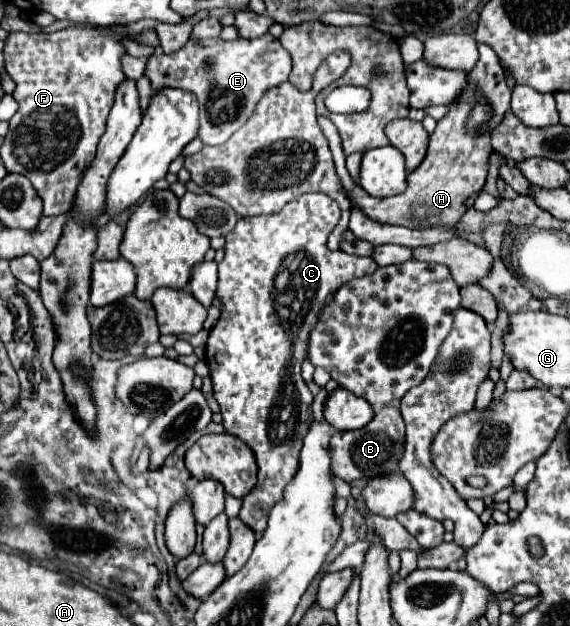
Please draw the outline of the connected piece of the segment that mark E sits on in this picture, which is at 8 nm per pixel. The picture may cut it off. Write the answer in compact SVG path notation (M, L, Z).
M270 33L256 39L224 41L220 37L192 41L174 51L152 55L144 75L150 77L152 87L178 87L190 91L200 103L200 131L198 137L206 145L222 145L230 139L242 123L252 115L262 91L288 79L292 61L288 51Z

